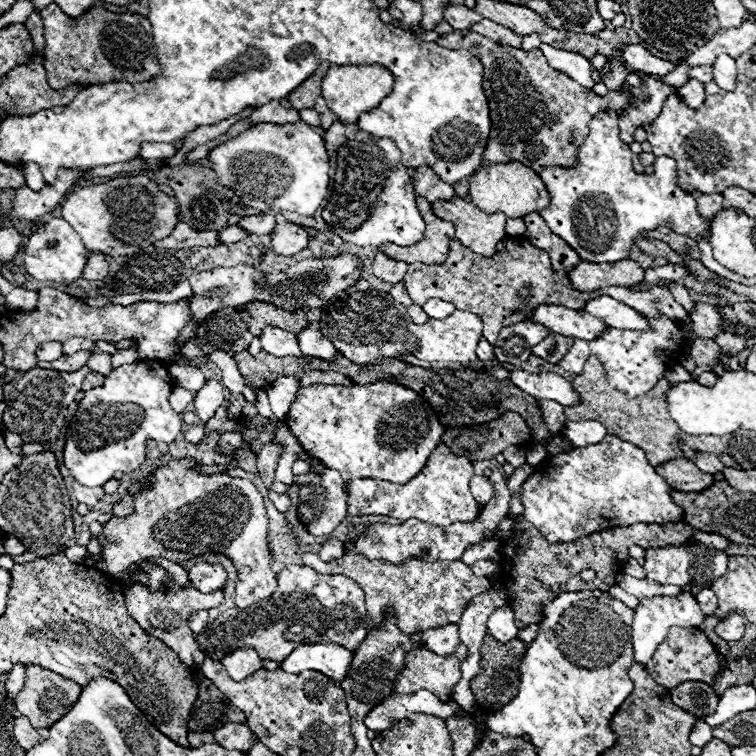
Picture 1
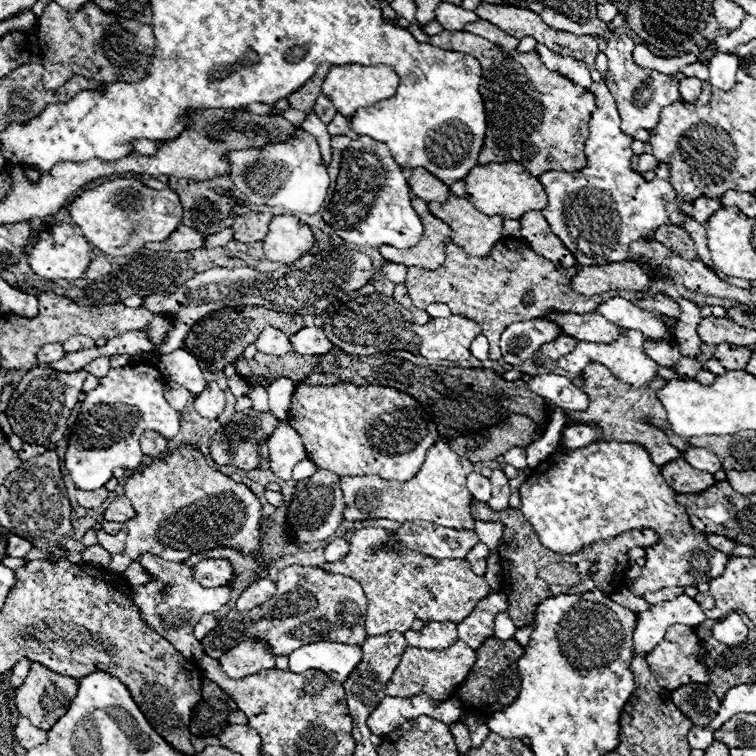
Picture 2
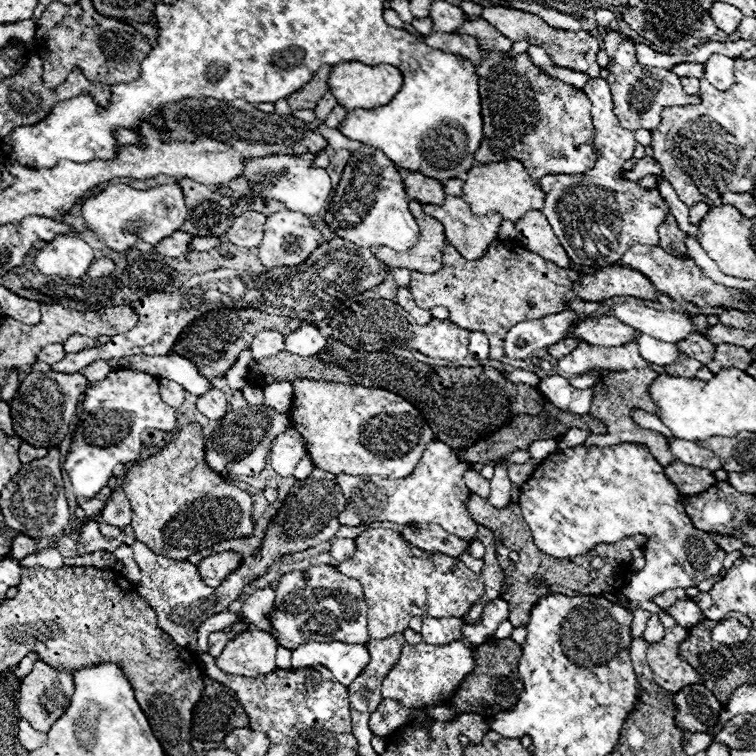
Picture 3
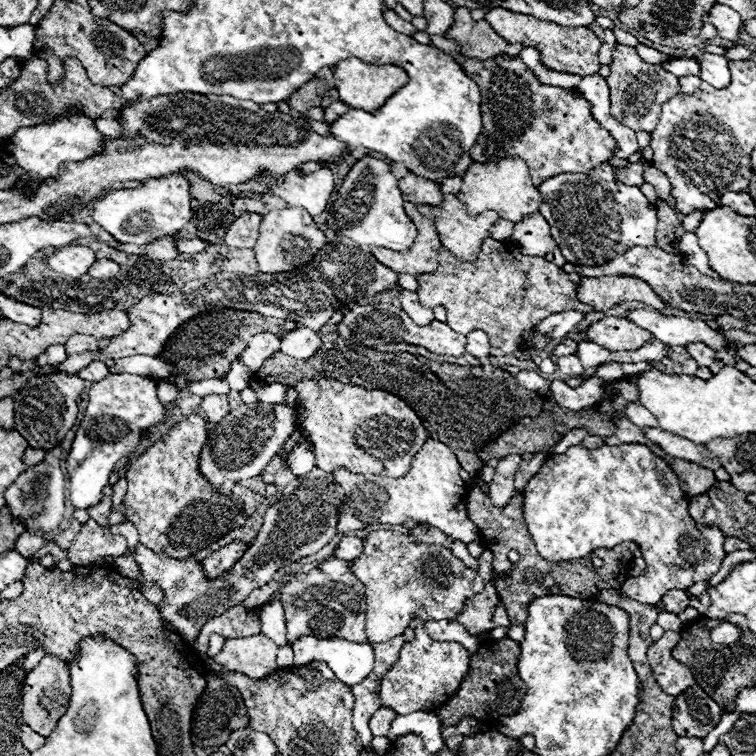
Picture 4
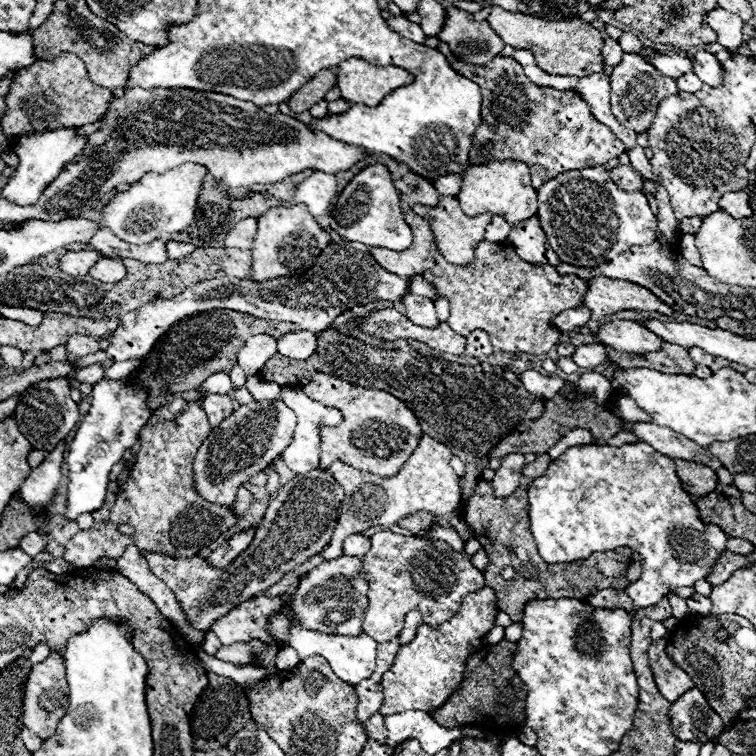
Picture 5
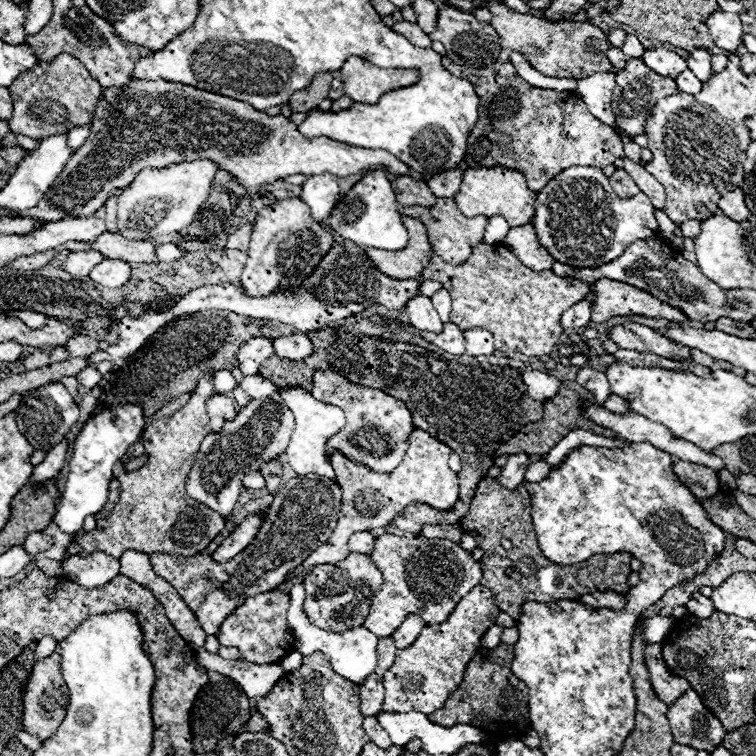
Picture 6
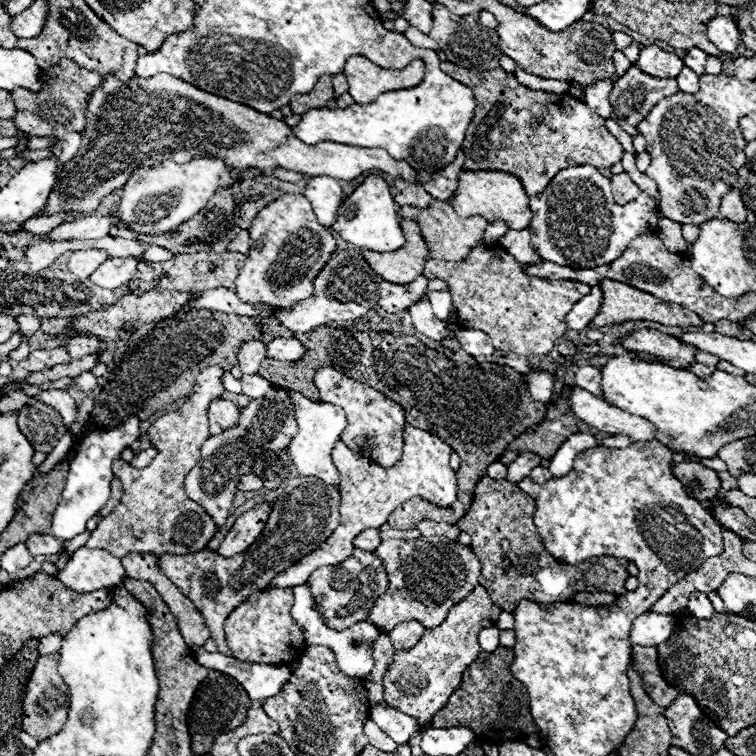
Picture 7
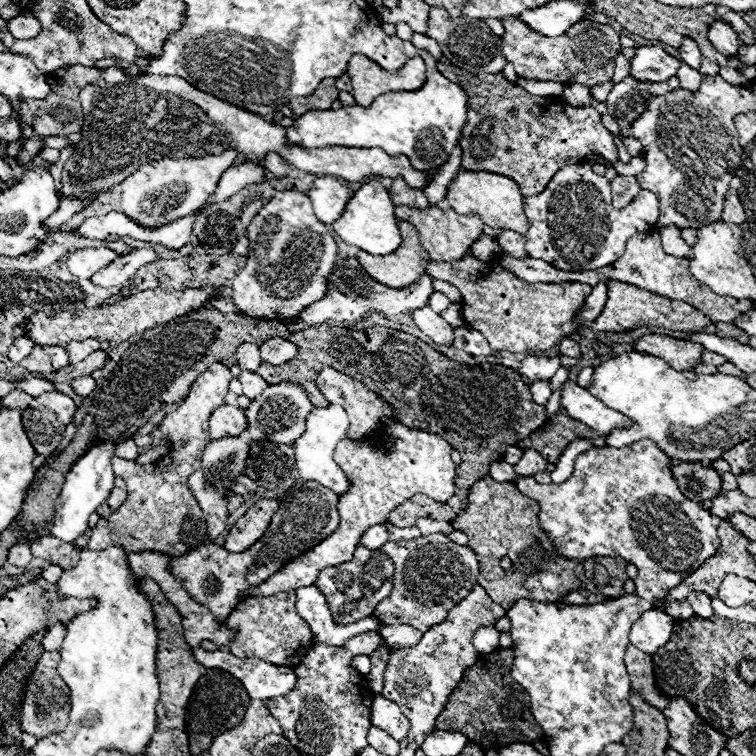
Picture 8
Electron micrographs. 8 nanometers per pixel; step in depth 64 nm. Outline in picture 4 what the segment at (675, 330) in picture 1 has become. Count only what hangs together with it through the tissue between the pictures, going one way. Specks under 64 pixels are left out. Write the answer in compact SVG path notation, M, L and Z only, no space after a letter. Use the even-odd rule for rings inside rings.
M576 354L558 358L556 366L558 366L560 372L564 372L564 374L568 374L568 376L580 376L580 374L584 372L584 368L582 368L582 364L580 364L580 360L578 360Z

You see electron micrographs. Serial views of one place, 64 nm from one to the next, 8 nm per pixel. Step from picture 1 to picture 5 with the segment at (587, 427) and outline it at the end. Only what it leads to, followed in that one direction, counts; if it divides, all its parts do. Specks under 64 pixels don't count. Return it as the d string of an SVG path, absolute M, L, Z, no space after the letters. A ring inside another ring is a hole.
M574 428L574 430L570 430L566 436L562 436L560 438L560 442L556 444L556 446L552 446L550 450L548 450L548 456L552 458L552 460L556 460L558 456L562 456L570 446L580 446L580 445L588 445L591 443L595 443L598 445L604 445L605 441L601 439L595 439L588 430L582 430L582 428Z

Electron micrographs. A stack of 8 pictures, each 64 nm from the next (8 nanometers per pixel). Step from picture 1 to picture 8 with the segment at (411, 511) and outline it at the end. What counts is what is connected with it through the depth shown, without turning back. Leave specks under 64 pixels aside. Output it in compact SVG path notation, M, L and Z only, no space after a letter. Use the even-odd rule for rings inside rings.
M386 420L382 430L370 440L348 440L348 438L340 440L334 452L334 460L340 468L344 468L350 480L350 490L340 498L338 504L340 526L332 536L316 544L312 552L296 556L296 560L284 564L284 568L280 568L276 576L270 576L264 584L260 584L260 588L244 592L242 598L272 596L276 592L288 592L302 586L312 586L318 580L320 570L352 560L360 536L374 524L386 524L388 514L404 500L410 500L414 494L426 494L432 500L448 502L448 498L452 498L456 490L454 484L456 466L450 458L450 452L452 448L444 442L442 436L428 434L422 430L412 430L392 420Z

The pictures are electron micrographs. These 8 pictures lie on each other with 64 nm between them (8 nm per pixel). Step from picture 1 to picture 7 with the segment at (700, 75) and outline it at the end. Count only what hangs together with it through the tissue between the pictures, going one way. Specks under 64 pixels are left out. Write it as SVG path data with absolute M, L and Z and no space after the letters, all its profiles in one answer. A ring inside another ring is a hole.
M652 44L652 46L644 46L640 50L636 66L644 74L650 74L656 78L676 78L682 70L684 62L676 54L666 52L666 50Z

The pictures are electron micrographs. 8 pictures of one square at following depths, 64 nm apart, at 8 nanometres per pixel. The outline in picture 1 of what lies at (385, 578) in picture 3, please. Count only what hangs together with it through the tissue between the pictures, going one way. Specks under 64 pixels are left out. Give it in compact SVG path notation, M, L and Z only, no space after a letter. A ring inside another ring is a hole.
M348 548L348 552L334 562L322 562L312 552L306 552L302 560L306 566L316 568L316 572L344 574L356 580L356 584L360 584L366 596L368 632L376 630L382 624L386 606L394 608L396 626L406 634L424 632L428 628L444 624L458 624L468 602L472 602L474 596L488 592L488 588L492 588L492 582L486 576L476 576L472 568L462 560L406 560L404 564L388 564L386 560L368 560L366 556L360 556L356 548Z

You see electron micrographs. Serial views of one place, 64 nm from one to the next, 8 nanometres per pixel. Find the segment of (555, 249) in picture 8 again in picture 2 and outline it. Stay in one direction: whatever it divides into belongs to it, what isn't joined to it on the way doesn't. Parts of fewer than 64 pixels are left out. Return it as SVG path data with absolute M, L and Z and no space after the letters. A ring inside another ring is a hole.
M592 82L592 88L588 92L594 94L596 98L596 110L592 112L590 120L590 140L586 140L586 158L588 166L580 172L544 172L538 180L544 186L544 192L548 196L548 206L542 210L544 218L548 220L552 234L556 234L562 244L572 252L576 262L580 266L602 266L602 264L612 264L612 262L622 262L628 256L628 248L634 240L654 240L654 232L662 224L676 224L680 226L682 216L692 212L692 204L684 202L678 198L670 182L666 184L650 184L646 182L640 174L632 174L630 165L633 156L630 144L633 138L628 138L628 134L622 132L620 128L620 118L616 112L616 102L606 86L606 82Z

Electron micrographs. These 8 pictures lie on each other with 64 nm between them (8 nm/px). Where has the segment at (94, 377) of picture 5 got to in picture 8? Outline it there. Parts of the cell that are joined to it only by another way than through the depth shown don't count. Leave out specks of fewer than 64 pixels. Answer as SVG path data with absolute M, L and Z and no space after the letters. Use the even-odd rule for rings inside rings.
M82 376L82 378L76 378L76 380L72 380L72 390L78 394L78 396L82 396L82 398L86 398L86 396L90 396L92 394L92 390L94 390L94 386L96 386L96 382L92 380L92 376Z

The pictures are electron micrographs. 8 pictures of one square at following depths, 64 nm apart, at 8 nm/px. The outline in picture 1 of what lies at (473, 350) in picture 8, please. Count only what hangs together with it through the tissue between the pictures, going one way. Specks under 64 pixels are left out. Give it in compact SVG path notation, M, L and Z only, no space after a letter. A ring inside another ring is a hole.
M480 338L480 344L476 346L476 356L478 360L494 360L494 346L486 338Z

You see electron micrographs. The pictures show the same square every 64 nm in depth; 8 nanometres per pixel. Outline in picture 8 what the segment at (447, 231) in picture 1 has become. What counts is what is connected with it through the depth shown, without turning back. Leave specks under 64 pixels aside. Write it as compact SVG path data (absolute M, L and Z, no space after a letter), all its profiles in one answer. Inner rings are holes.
M400 222L400 236L404 236L404 244L386 256L374 256L363 250L356 254L364 272L388 288L410 286L426 272L426 264L430 262L430 256L420 246L418 232L412 224Z

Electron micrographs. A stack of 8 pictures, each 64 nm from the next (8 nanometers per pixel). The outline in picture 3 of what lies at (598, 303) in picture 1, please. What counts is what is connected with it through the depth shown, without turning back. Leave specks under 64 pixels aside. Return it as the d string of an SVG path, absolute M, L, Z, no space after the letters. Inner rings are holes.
M622 302L614 304L612 316L640 330L642 334L648 334L668 344L678 344L680 340L686 340L694 332L706 336L706 316L696 316L690 320L688 316L678 312L662 312L648 306L622 304Z

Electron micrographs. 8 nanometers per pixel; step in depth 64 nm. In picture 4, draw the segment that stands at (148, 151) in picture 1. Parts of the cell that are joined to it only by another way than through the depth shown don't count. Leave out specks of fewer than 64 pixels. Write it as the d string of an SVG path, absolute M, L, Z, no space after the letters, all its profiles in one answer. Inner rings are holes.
M112 116L99 118L96 120L95 126L102 134L108 134L112 138L126 138L126 134L120 130L118 122Z

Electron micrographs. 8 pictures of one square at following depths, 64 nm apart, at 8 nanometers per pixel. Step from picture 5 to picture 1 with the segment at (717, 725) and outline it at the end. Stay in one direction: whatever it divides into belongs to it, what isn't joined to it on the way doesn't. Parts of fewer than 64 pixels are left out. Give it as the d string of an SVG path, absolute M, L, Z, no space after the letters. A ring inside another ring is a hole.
M684 682L670 690L670 698L682 710L694 714L696 718L704 718L716 712L718 696L706 682Z

